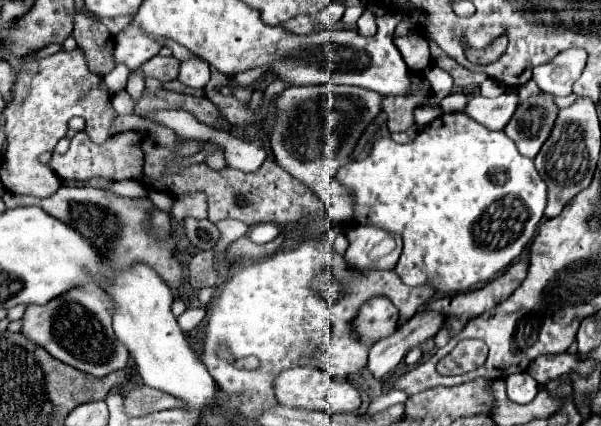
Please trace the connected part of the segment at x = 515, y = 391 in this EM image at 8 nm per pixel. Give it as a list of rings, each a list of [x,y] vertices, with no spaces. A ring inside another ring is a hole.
[[[517,372],[517,374],[505,376],[505,384],[507,384],[507,396],[515,404],[529,404],[535,398],[535,394],[539,392],[537,382],[527,372]]]

